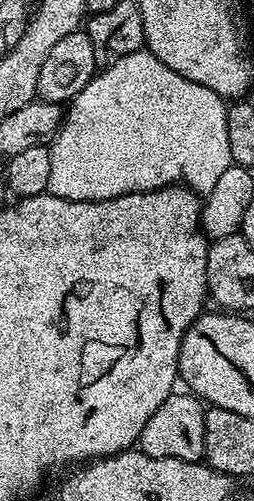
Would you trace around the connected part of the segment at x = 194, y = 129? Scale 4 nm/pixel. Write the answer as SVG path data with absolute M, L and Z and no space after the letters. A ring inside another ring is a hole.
M143 47L100 68L91 78L91 82L70 101L66 109L65 116L49 145L53 159L53 167L49 170L49 192L70 201L104 201L126 193L149 193L156 189L164 189L166 185L180 183L188 189L194 189L200 195L205 195L213 191L213 183L217 183L217 179L221 179L221 174L233 163L229 155L229 123L224 98L209 91L209 87L201 87L201 83L193 83L193 79L185 79L185 75L177 75L177 71L165 67L161 59L157 59Z

